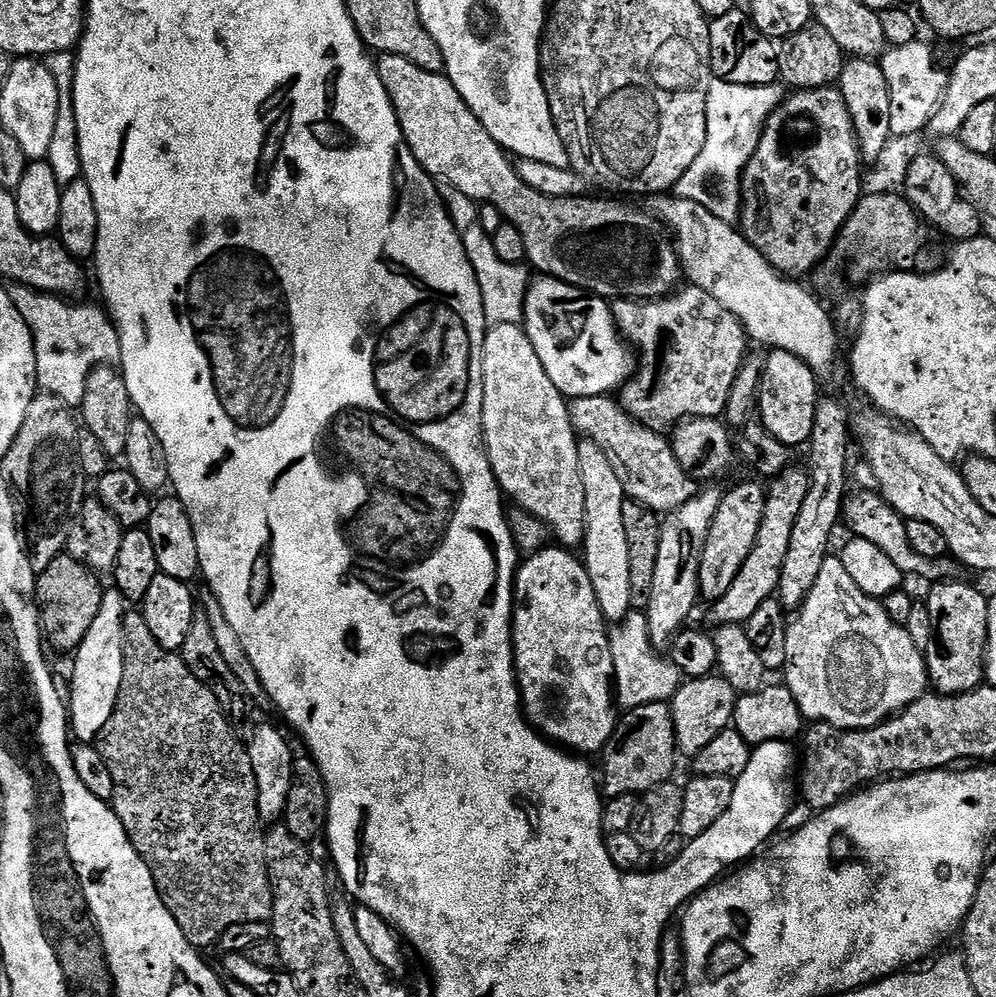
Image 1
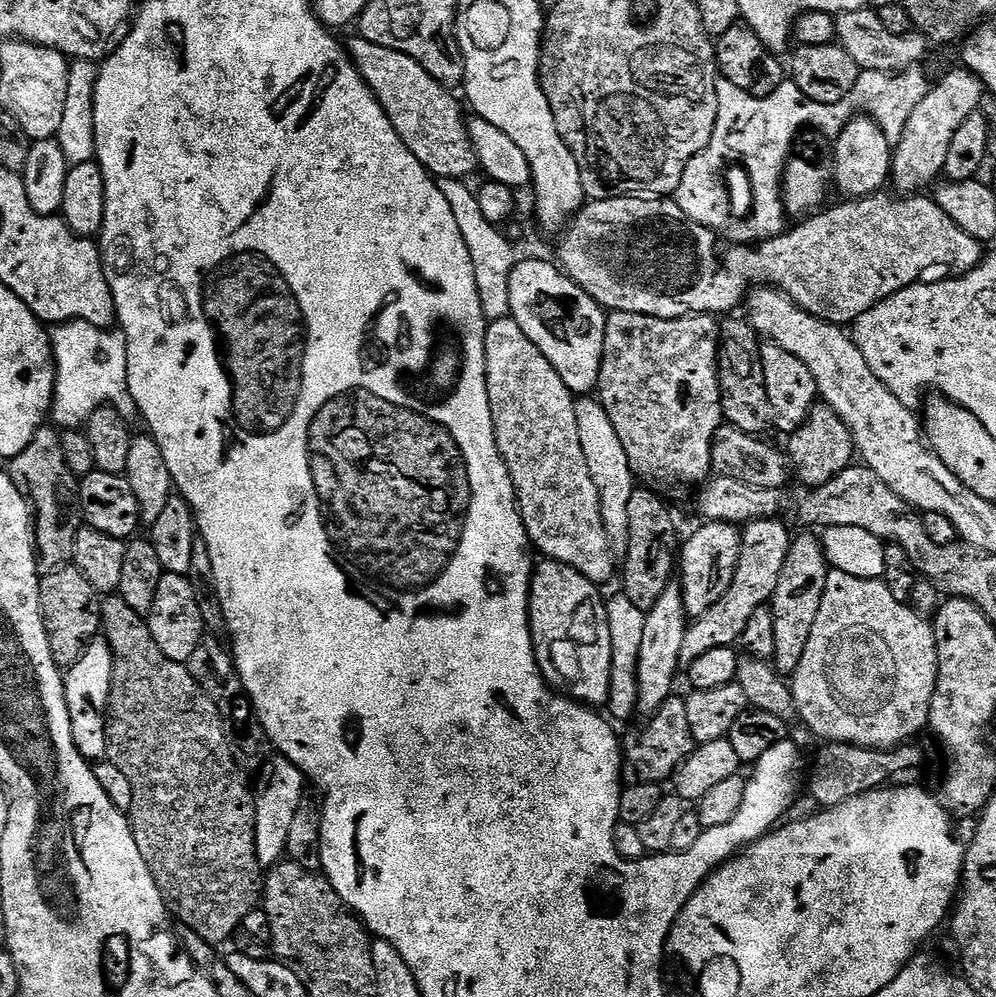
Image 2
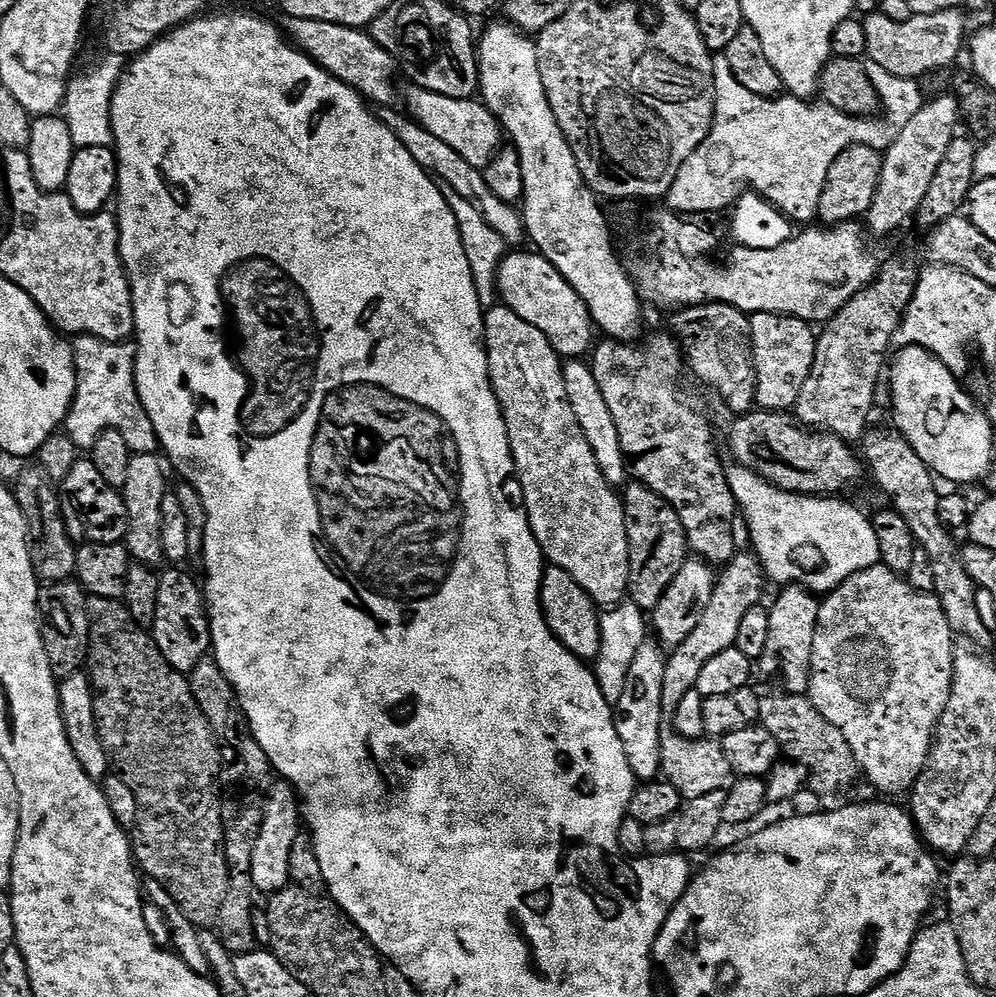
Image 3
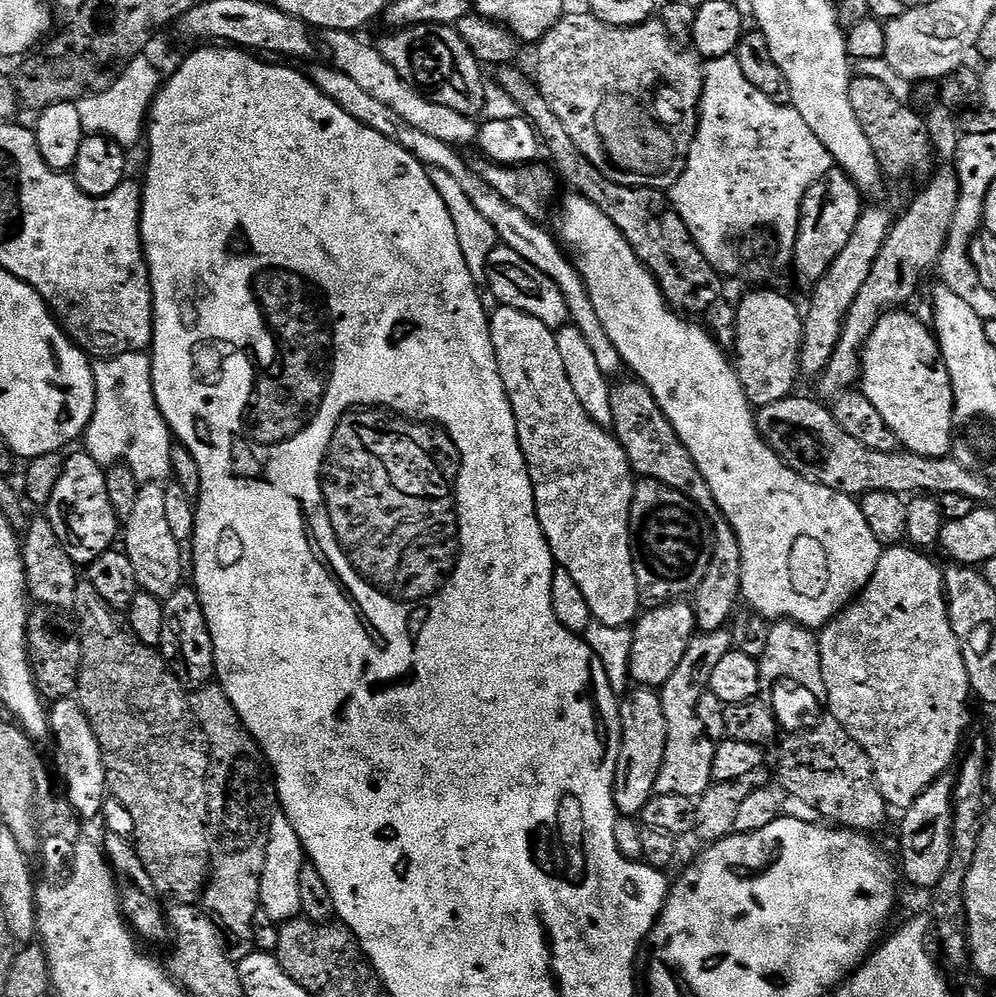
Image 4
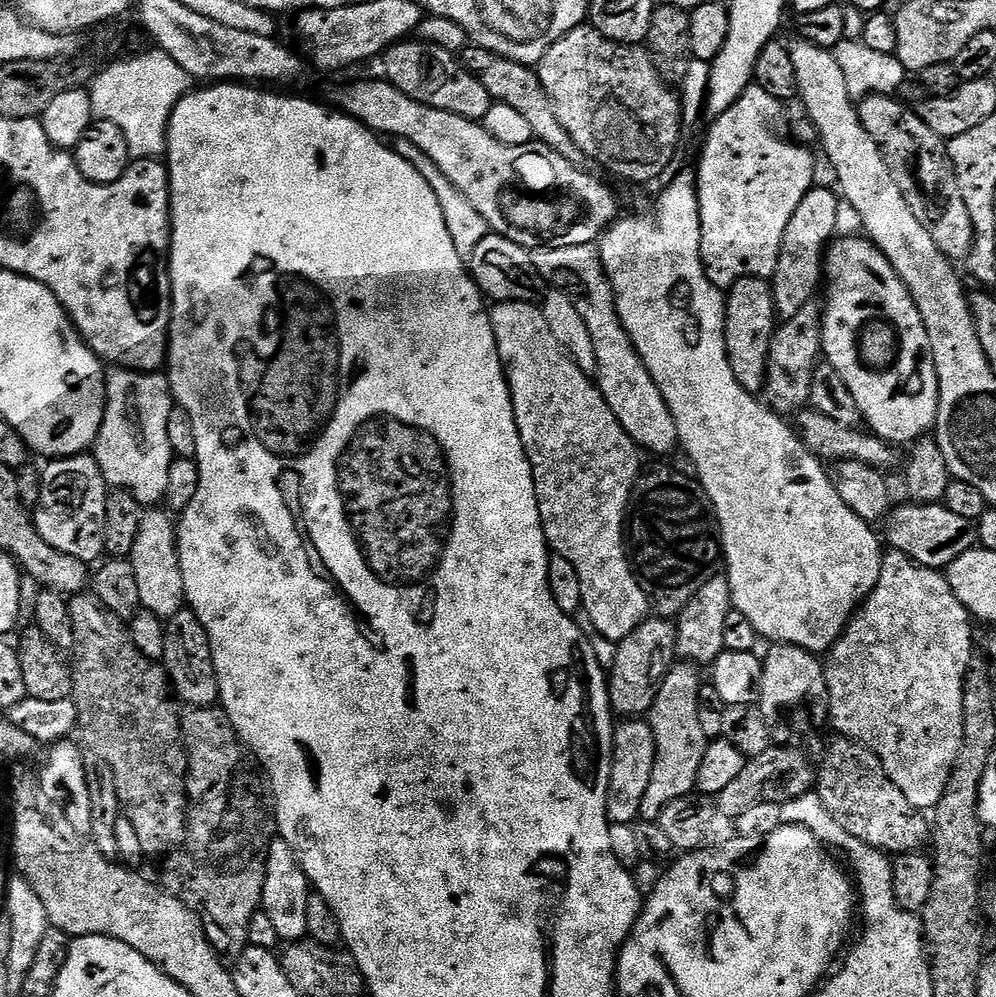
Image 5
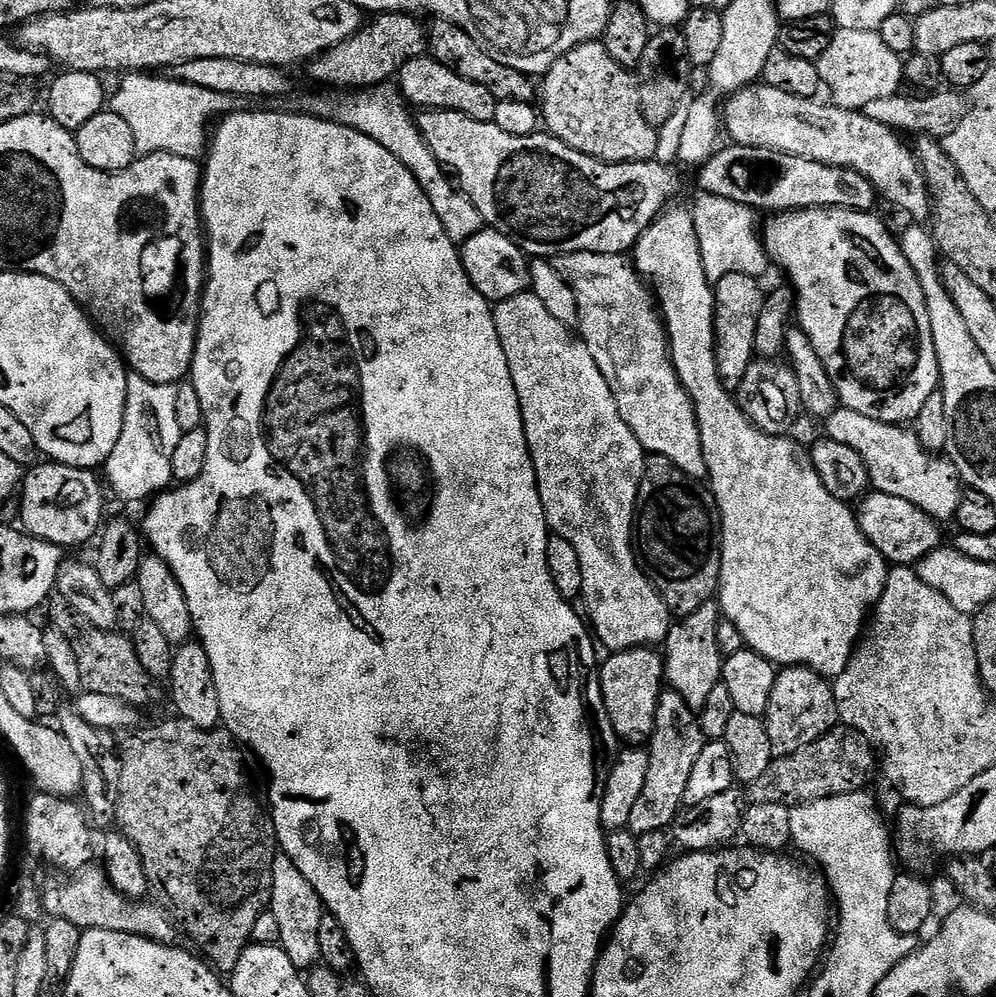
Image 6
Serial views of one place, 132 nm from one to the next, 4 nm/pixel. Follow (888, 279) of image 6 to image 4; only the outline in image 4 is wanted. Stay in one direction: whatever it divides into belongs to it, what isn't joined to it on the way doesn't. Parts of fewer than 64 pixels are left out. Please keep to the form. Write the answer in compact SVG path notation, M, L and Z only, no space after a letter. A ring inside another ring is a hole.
M908 310L885 312L866 338L860 354L862 391L907 451L946 456L952 450L954 410L950 374L940 358L933 329L919 315L904 311Z

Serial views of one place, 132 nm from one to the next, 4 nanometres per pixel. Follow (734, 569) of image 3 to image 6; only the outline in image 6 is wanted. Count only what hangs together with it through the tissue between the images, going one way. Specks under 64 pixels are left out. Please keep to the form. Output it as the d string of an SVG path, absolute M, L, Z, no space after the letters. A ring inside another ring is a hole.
M661 691L660 705L654 718L654 731L646 745L648 754L646 786L642 786L638 802L634 802L627 831L639 838L642 834L671 829L673 818L682 810L690 770L694 770L694 762L698 762L698 754L702 754L705 743L694 709L686 706L686 702L682 702L677 692Z

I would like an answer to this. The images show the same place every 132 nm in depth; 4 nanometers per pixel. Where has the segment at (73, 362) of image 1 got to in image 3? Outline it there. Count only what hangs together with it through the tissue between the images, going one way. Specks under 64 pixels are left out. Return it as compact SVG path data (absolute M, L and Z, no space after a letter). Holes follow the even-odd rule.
M77 336L71 341L70 347L76 367L76 393L68 411L66 431L70 439L75 442L77 449L90 450L94 446L94 442L98 442L98 438L103 432L113 428L118 430L118 434L122 434L122 438L126 438L126 446L130 446L133 454L155 453L158 448L158 441L154 422L150 422L150 414L146 414L136 389L135 343L115 344L93 336Z

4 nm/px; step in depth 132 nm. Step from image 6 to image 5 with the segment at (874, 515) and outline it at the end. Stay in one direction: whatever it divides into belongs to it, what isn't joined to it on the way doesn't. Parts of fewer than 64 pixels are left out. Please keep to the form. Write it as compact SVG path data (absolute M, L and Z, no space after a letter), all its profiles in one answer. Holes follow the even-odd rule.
M904 502L904 505L893 507L890 515L887 517L888 540L893 549L902 554L906 554L916 564L921 564L927 568L937 570L947 570L954 562L954 558L962 558L966 550L977 547L976 525L973 521L961 518L959 514L954 514L954 510L944 507L943 503L939 504L918 504L915 502Z

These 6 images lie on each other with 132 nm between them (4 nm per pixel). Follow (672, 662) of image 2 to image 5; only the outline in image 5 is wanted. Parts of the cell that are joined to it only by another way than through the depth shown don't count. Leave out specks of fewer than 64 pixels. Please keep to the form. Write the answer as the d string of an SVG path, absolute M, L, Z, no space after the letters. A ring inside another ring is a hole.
M624 718L615 725L612 733L612 769L610 786L606 794L606 814L609 825L630 824L640 820L642 798L650 786L650 774L654 774L656 743L652 727L644 718Z

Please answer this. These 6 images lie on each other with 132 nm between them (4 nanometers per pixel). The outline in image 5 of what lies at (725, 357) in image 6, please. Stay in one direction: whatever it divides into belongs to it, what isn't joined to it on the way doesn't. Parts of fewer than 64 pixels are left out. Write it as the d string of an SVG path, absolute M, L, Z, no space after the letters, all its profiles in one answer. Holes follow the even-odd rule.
M763 276L735 280L727 289L724 301L724 337L730 370L734 370L734 378L742 390L753 394L763 393L770 344L777 327L778 317L771 283Z

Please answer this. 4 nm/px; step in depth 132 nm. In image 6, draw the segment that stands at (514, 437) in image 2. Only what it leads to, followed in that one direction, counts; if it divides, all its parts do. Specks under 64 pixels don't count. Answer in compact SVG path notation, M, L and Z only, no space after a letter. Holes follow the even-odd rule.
M531 290L518 294L509 300L501 300L492 309L494 326L498 330L498 338L502 342L502 350L506 354L506 362L510 366L510 378L514 378L514 390L520 399L522 410L522 422L526 442L530 450L530 458L534 462L534 474L538 482L538 494L542 498L544 513L548 519L549 529L555 535L566 538L578 550L578 562L582 566L582 590L580 591L583 604L587 608L587 619L590 621L591 631L595 639L604 643L613 652L624 652L628 648L651 648L663 645L669 630L674 623L674 617L668 611L668 607L658 594L656 587L652 585L647 574L644 572L641 561L638 559L637 549L634 547L634 517L636 515L636 499L640 489L640 479L644 473L644 462L646 459L645 448L640 445L638 438L631 432L630 426L622 418L618 410L618 402L614 402L614 394L602 374L598 370L598 362L594 362L594 354L584 345L584 341L573 329L566 327L558 318L554 318L542 302Z

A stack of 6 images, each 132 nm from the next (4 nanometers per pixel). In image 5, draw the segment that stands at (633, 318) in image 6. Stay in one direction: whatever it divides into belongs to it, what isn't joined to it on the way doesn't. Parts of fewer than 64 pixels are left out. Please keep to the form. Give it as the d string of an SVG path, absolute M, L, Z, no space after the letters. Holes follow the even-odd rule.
M587 244L565 248L533 248L531 253L541 278L553 289L567 292L578 306L578 314L582 314L586 330L590 330L590 342L594 342L598 387L618 422L641 449L649 448L652 452L668 452L672 447L675 449L678 444L676 423L668 403L662 398L654 378L646 370L618 318L616 295L612 292L608 277L604 275L604 263L600 260L599 251Z

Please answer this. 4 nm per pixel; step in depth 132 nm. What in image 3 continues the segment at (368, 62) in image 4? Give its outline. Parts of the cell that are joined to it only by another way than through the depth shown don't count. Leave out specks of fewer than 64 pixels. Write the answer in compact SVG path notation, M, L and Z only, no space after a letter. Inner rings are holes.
M408 86L405 92L403 89L402 104L403 100L407 115L420 124L422 130L434 134L434 138L446 142L446 146L462 154L462 158L466 158L470 166L483 170L500 151L502 147L500 121L479 99L446 98L446 94L434 94L434 90Z

